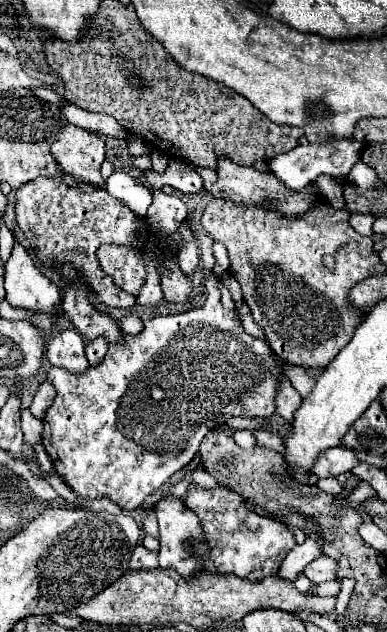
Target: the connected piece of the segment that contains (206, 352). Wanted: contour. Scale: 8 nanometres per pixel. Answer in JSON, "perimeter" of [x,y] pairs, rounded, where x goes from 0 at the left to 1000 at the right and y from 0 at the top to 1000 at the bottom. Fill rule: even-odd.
{"perimeter":[[[535,432],[530,441],[525,441],[525,451],[530,451],[530,460],[540,464],[535,479],[525,486],[483,492],[483,495],[463,495],[463,498],[385,505],[375,511],[375,521],[359,530],[323,533],[323,540],[313,540],[313,546],[282,546],[282,555],[276,555],[271,568],[251,581],[230,581],[230,590],[214,590],[214,593],[189,593],[183,590],[178,593],[168,584],[127,581],[116,600],[142,612],[147,625],[142,625],[142,631],[137,631],[137,638],[121,647],[116,663],[111,663],[111,707],[116,707],[121,720],[132,723],[132,729],[142,736],[142,745],[178,767],[178,774],[189,777],[194,786],[209,786],[209,790],[282,786],[307,802],[318,802],[328,809],[349,809],[354,802],[364,802],[364,796],[375,793],[375,786],[385,780],[406,777],[447,748],[473,742],[509,720],[519,695],[530,691],[530,685],[540,679],[550,679],[550,672],[571,672],[602,657],[618,657],[618,660],[695,660],[695,657],[705,657],[711,625],[716,625],[711,609],[716,609],[721,597],[731,597],[731,587],[705,574],[705,565],[700,565],[700,555],[695,555],[690,543],[680,536],[659,536],[659,533],[649,533],[628,524],[612,492],[581,492],[571,486],[566,435]]]}

